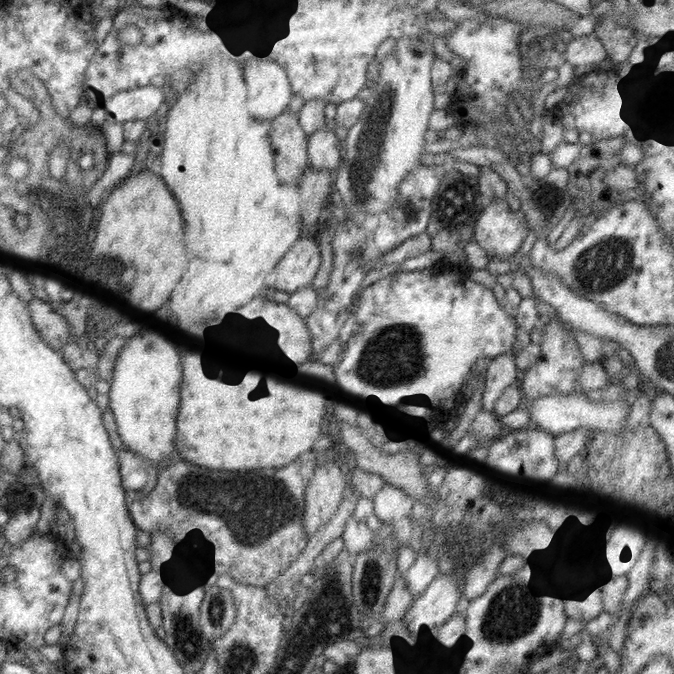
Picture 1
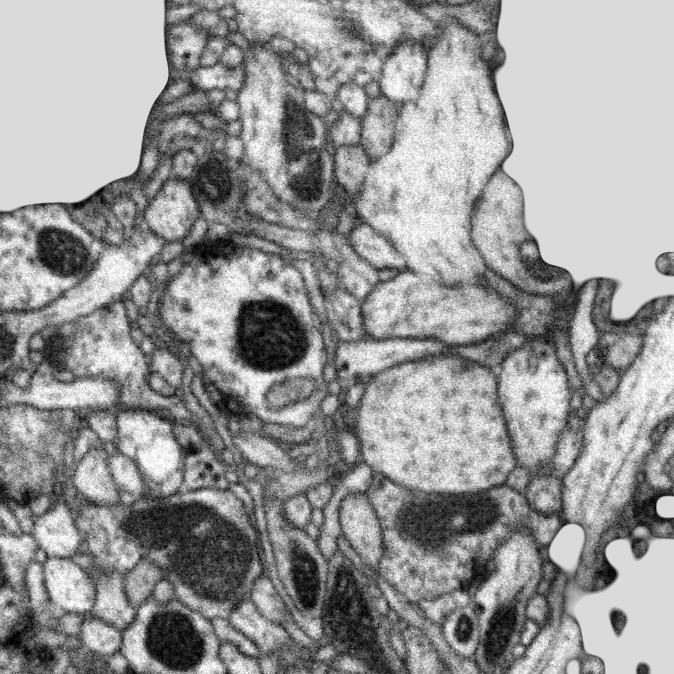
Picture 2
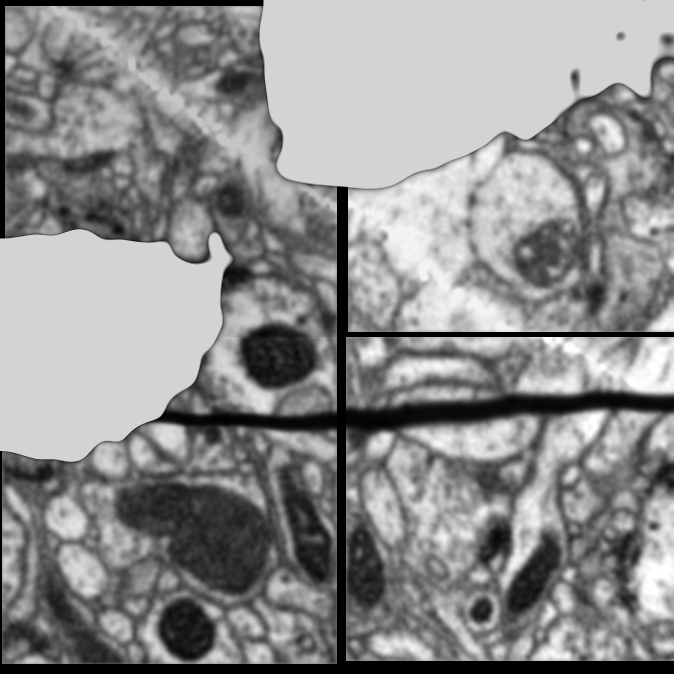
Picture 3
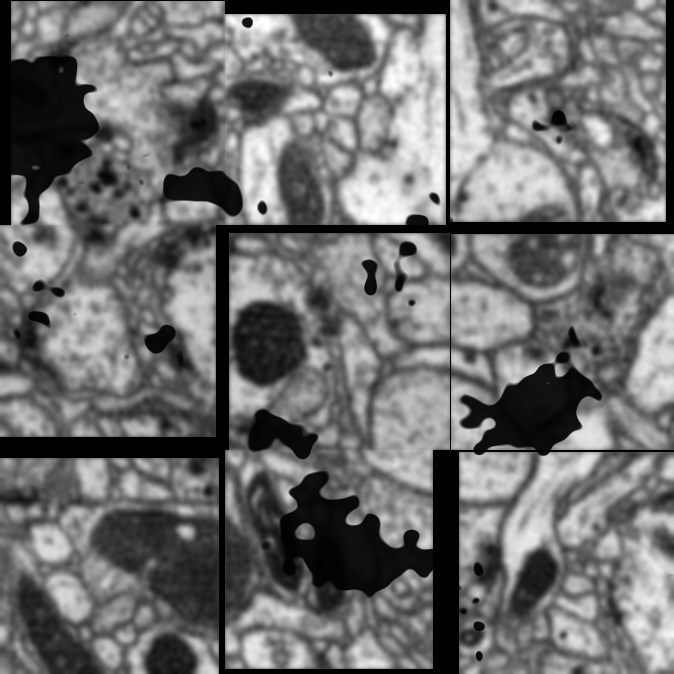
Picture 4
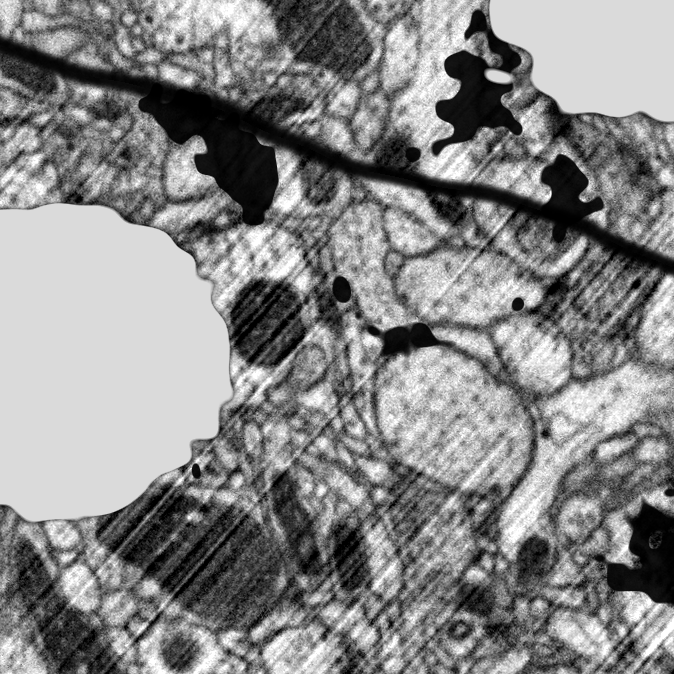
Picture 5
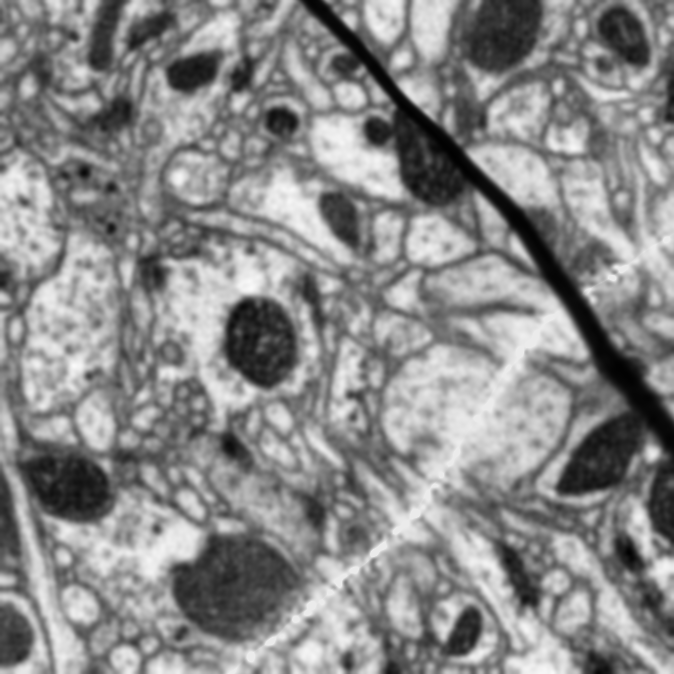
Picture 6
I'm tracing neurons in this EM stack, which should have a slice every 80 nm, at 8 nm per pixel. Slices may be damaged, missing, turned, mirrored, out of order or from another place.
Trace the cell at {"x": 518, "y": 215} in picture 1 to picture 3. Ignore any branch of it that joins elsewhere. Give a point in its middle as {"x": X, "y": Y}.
{"x": 191, "y": 232}

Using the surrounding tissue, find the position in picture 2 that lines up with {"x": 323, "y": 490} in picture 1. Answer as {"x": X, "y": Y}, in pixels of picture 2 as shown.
{"x": 356, "y": 507}

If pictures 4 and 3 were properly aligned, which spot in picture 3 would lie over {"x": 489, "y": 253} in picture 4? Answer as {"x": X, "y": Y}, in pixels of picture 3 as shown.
{"x": 489, "y": 246}

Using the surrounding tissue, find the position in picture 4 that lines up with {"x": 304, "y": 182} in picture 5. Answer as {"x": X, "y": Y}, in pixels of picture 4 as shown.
{"x": 294, "y": 217}

